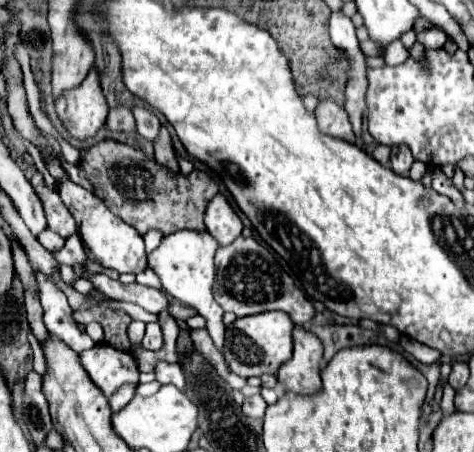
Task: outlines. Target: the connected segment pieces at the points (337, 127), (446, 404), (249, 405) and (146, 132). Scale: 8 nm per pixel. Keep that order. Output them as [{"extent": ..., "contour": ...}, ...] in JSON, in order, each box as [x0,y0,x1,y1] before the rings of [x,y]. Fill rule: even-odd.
[{"extent":[316,100,356,142],"contour":[[[332,100],[318,102],[318,106],[316,106],[316,118],[318,118],[320,130],[324,130],[326,134],[342,138],[342,140],[356,142],[356,138],[352,134],[350,120],[348,120],[348,114],[346,114],[346,110],[340,104],[336,104]]]},{"extent":[440,384,456,414],"contour":[[[448,384],[444,386],[444,398],[442,398],[440,406],[442,406],[444,414],[452,414],[452,412],[456,410],[456,408],[454,408],[454,388],[450,388]]]},{"extent":[242,394,268,418],"contour":[[[254,394],[254,396],[250,396],[250,398],[244,400],[242,412],[244,412],[246,416],[250,416],[250,418],[262,418],[264,412],[266,412],[266,406],[268,406],[268,404],[264,402],[264,398],[262,398],[260,394]]]},{"extent":[132,108,160,142],"contour":[[[134,108],[132,112],[134,112],[134,118],[136,118],[138,134],[144,136],[146,140],[154,142],[158,138],[158,134],[160,134],[160,120],[152,112],[148,112],[144,108]]]}]

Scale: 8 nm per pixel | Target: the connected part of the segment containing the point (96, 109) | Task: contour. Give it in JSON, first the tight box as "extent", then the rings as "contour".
{"extent":[56,70,108,138],"contour":[[[90,70],[82,86],[66,92],[66,98],[62,96],[58,100],[56,114],[74,138],[94,138],[104,128],[108,106],[94,70]]]}

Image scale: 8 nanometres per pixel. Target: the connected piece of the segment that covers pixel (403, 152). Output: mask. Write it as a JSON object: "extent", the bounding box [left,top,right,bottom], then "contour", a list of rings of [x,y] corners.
{"extent":[390,146,414,176],"contour":[[[394,146],[392,154],[390,154],[390,168],[400,174],[400,176],[408,176],[410,166],[412,166],[414,158],[408,146]]]}

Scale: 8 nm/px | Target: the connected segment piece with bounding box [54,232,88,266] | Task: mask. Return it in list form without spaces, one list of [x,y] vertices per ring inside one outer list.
[[[74,232],[70,238],[66,238],[64,248],[60,252],[56,252],[54,258],[60,264],[68,264],[68,266],[82,266],[88,262],[86,250],[82,248],[82,240],[78,238],[78,232]]]

